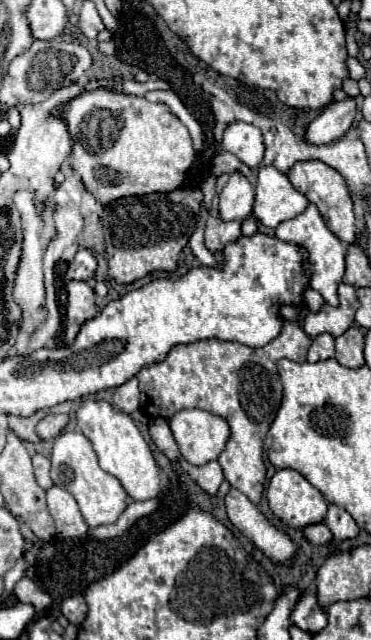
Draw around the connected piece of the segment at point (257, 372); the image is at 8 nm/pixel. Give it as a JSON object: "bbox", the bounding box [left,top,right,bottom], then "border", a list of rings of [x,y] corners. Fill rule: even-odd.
{"bbox":[137,319,311,503],"border":[[[283,319],[281,333],[265,347],[247,347],[243,343],[219,341],[219,339],[205,339],[189,345],[175,345],[169,351],[165,361],[145,367],[137,373],[139,389],[141,389],[141,411],[149,419],[169,419],[181,409],[203,409],[223,417],[231,427],[231,435],[219,457],[223,475],[233,489],[245,493],[253,503],[259,503],[263,497],[263,483],[267,475],[267,467],[263,463],[263,441],[281,405],[281,379],[277,375],[275,363],[283,357],[291,361],[305,361],[309,345],[311,345],[311,337],[295,321],[287,321],[287,319]]]}

